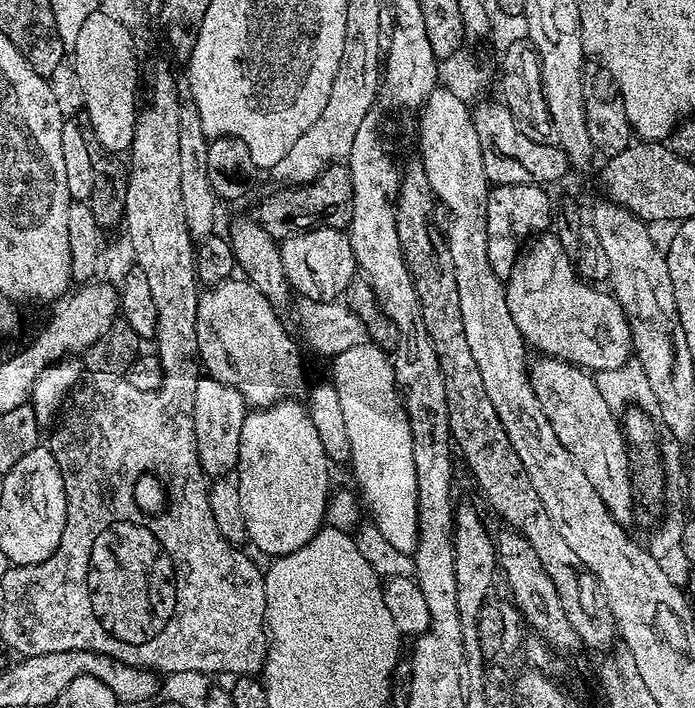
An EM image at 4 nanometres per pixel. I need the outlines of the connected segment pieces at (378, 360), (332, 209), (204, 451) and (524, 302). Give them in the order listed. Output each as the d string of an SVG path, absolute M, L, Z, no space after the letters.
M361 346L342 350L331 361L331 383L336 385L342 405L342 418L346 418L346 434L350 438L352 459L350 469L360 483L359 495L372 511L372 520L380 536L396 552L415 553L418 542L418 478L414 472L414 442L410 432L408 412L404 409L401 389L396 387L396 375L389 353L375 346Z
M347 163L329 165L316 180L308 184L285 187L276 192L260 208L258 223L277 242L283 242L287 236L295 236L301 230L309 228L347 229L354 214L354 186L350 182L350 170Z
M211 378L197 379L194 390L194 430L197 431L198 458L209 477L219 478L229 475L238 462L238 446L242 434L242 422L248 417L249 405L244 403L244 395L232 384L223 384L221 380Z
M554 234L537 235L531 244L532 248L525 247L519 253L514 270L506 281L506 306L510 306L510 318L514 318L514 326L518 326L525 341L531 347L533 344L545 357L565 360L593 373L614 370L627 363L634 352L632 331L628 325L628 315L611 291L595 292L591 283L581 280L574 261L566 256Z

